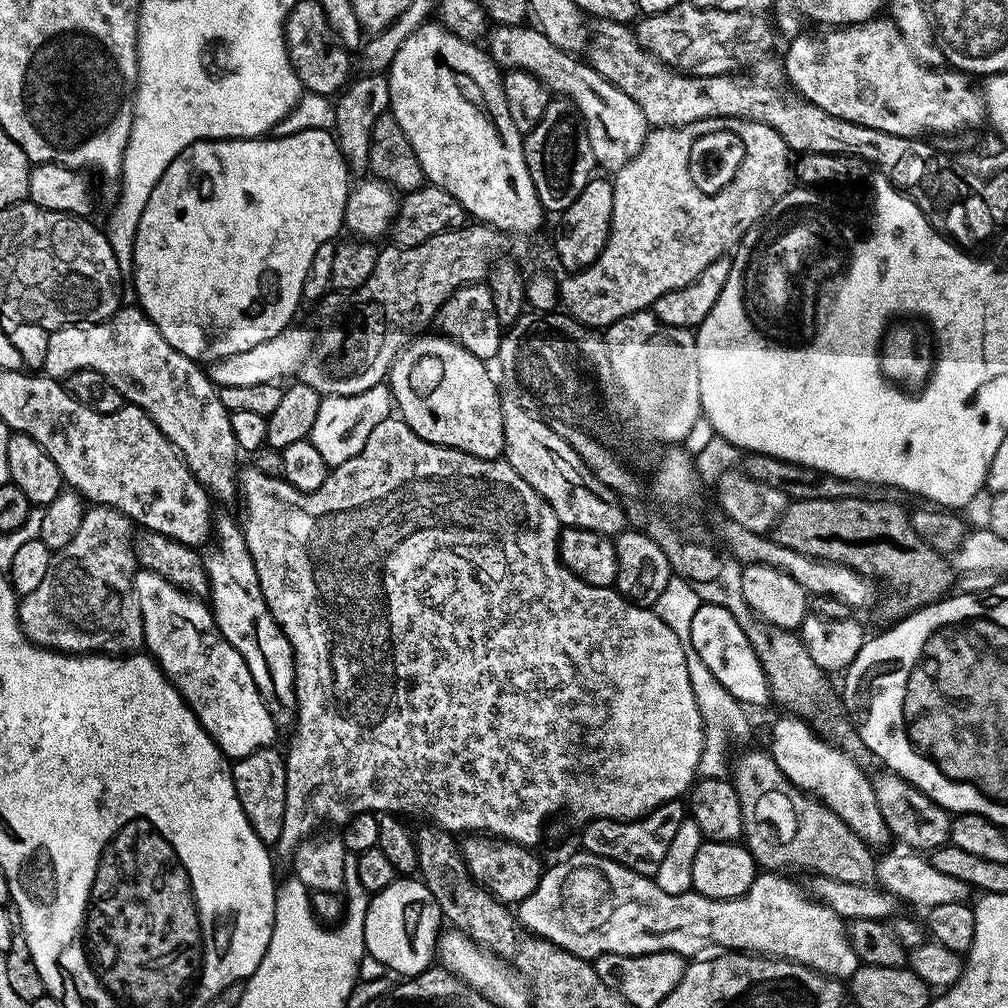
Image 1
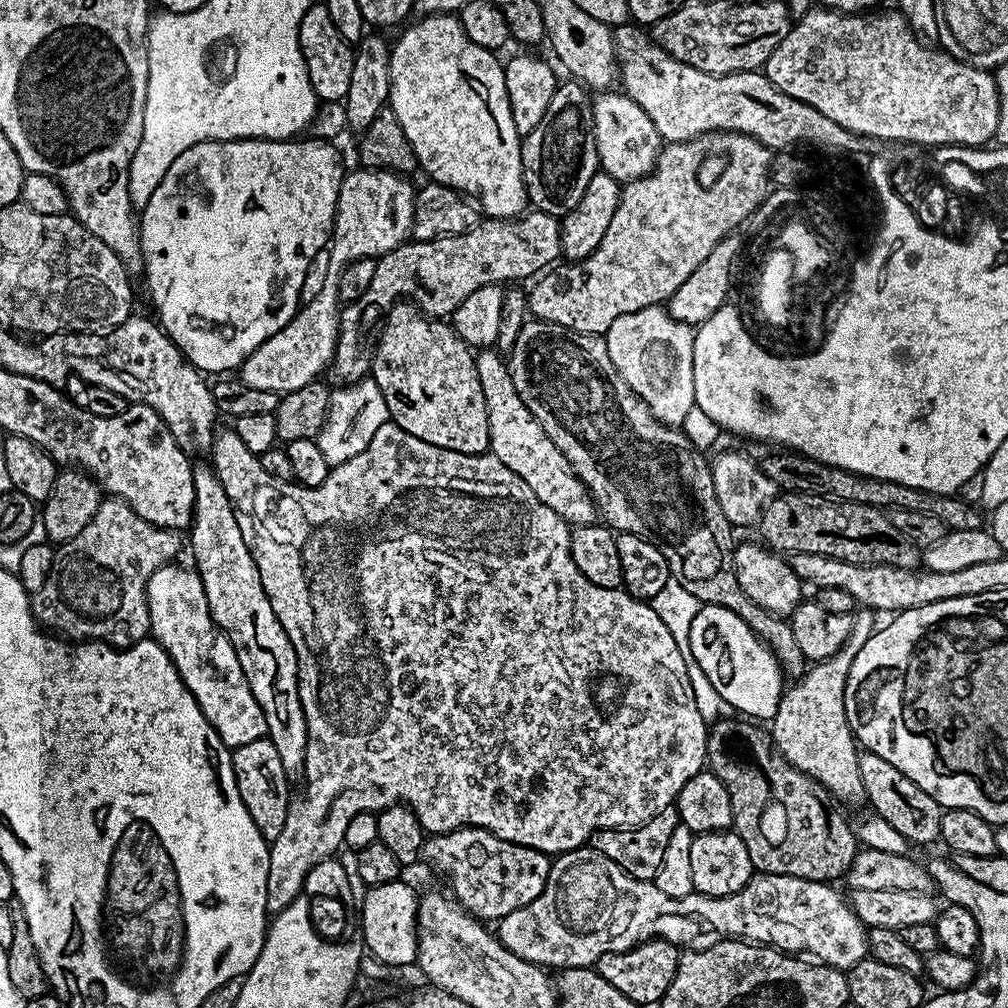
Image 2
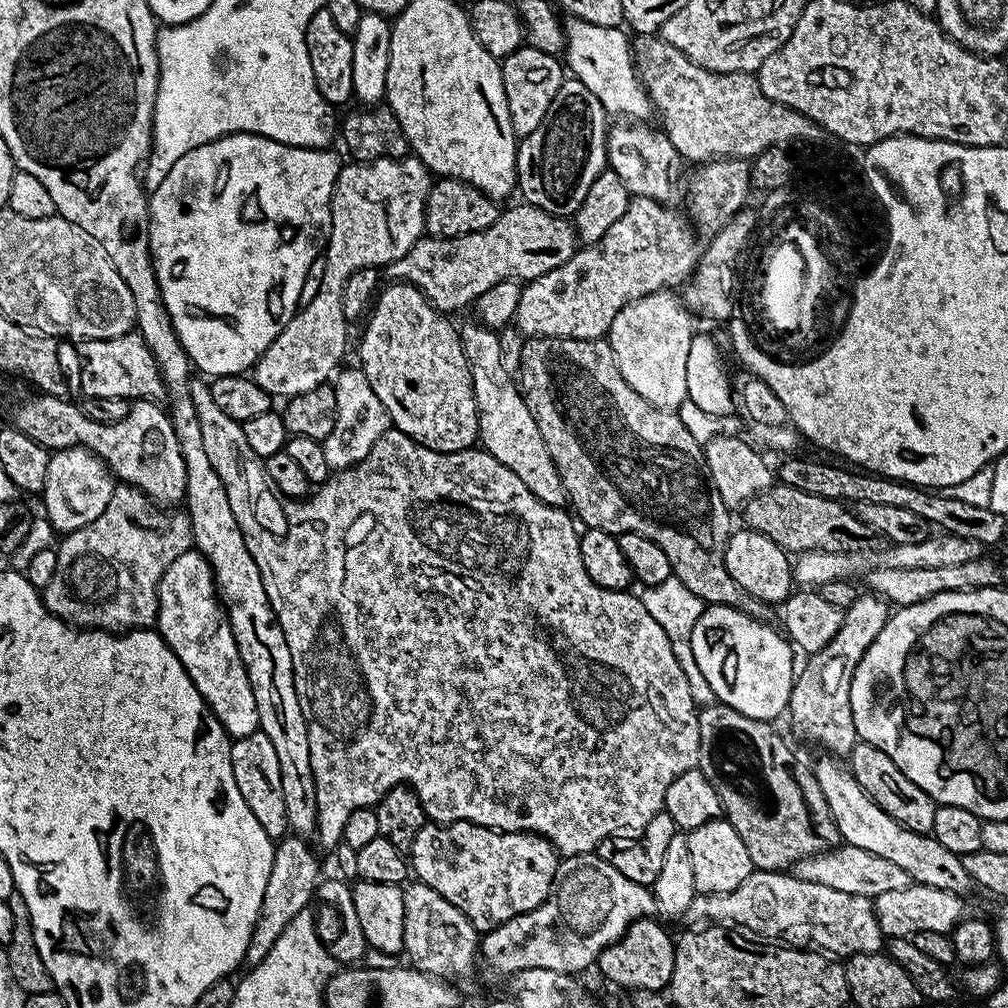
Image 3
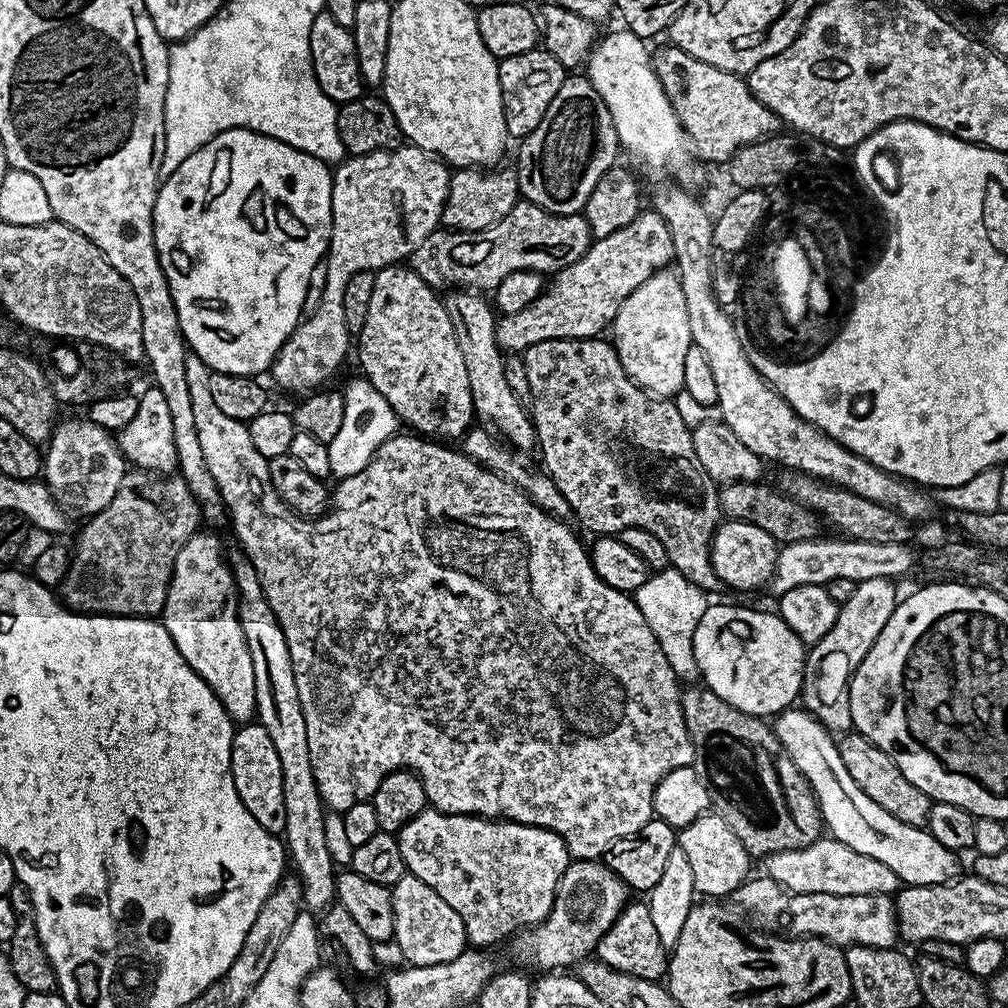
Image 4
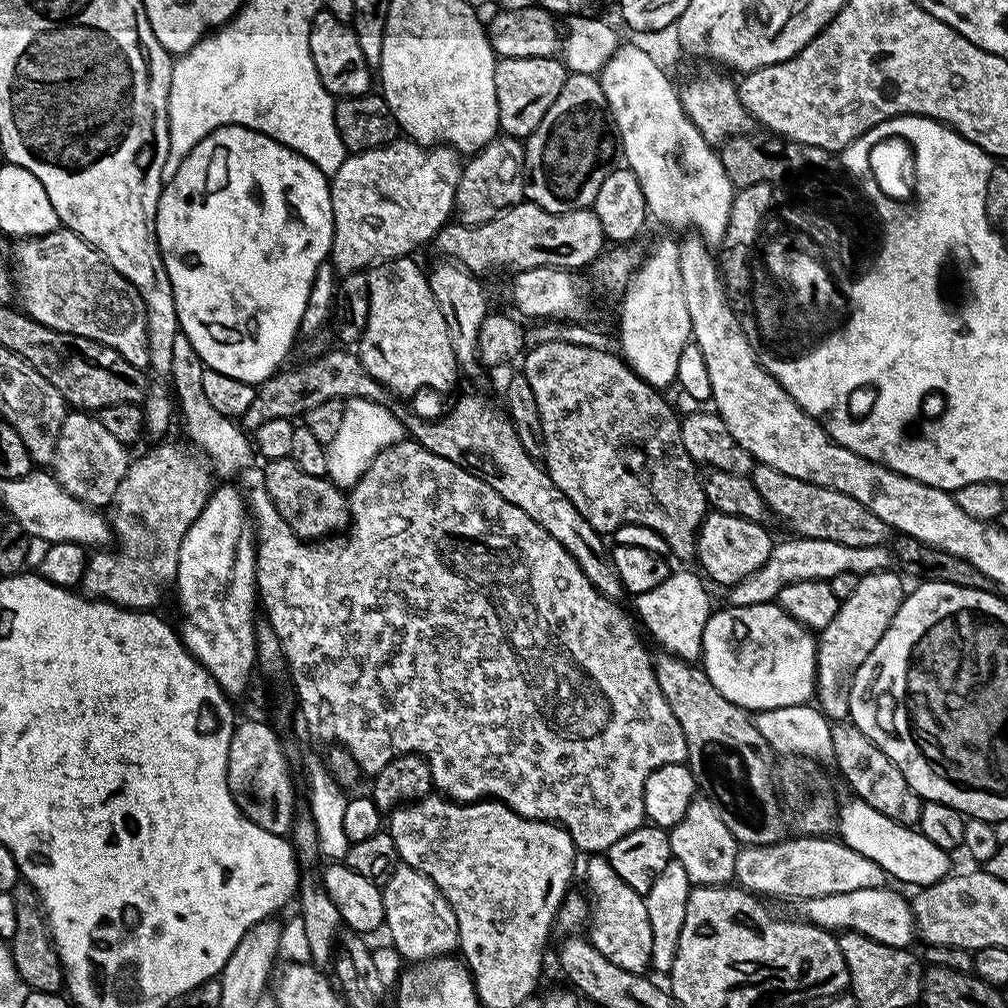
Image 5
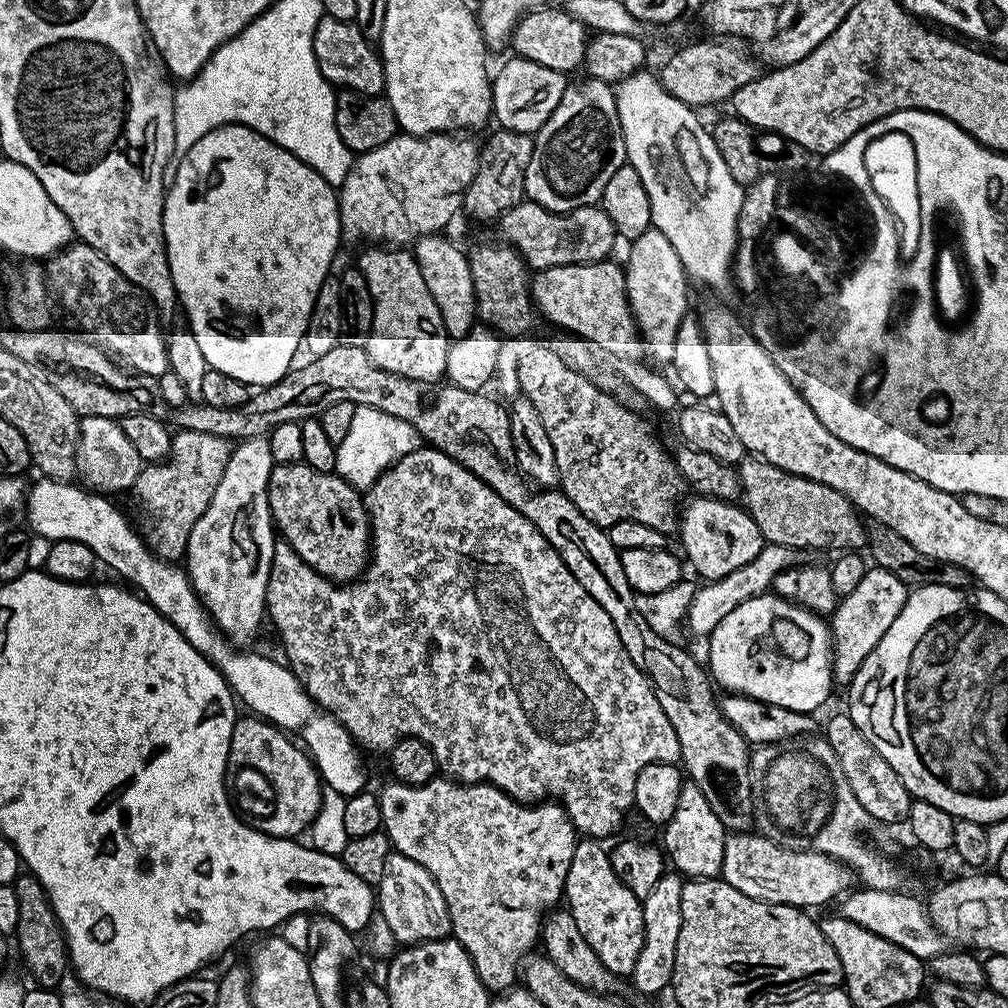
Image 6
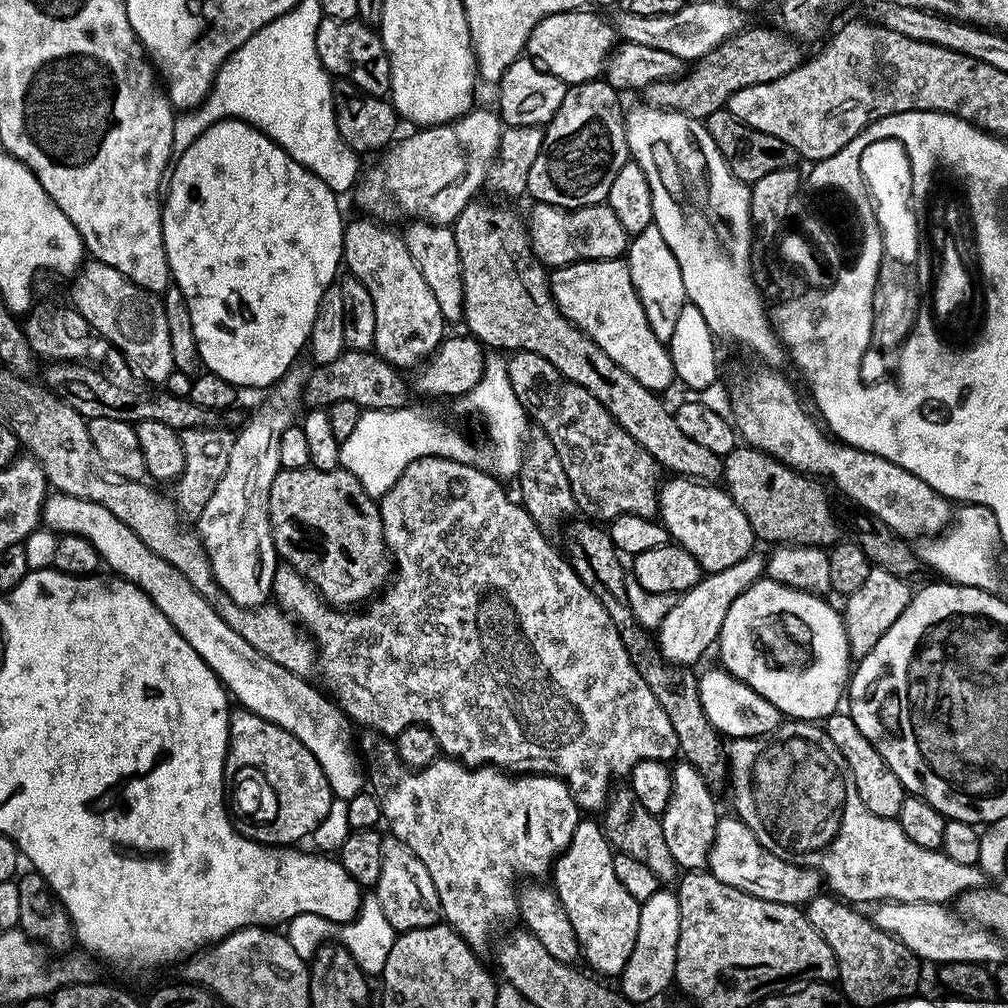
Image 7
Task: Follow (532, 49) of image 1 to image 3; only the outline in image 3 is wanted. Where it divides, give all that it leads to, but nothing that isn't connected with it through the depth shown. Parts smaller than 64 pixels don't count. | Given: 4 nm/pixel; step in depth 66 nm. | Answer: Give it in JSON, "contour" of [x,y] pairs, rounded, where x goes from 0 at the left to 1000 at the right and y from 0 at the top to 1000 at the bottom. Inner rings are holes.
{"contour":[[[611,121],[602,135],[602,166],[613,173],[626,195],[645,195],[666,207],[676,205],[677,192],[672,183],[679,165],[678,156],[669,149],[668,142],[657,129],[651,131],[637,121]]]}

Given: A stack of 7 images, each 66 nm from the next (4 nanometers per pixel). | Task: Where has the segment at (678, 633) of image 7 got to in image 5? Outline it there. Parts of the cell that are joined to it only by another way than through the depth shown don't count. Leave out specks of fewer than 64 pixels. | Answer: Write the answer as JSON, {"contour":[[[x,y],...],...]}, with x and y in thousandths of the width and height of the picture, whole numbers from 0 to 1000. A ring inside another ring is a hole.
{"contour":[[[787,531],[786,536],[778,536],[767,539],[764,546],[764,554],[748,565],[736,577],[725,580],[721,584],[721,598],[728,603],[736,601],[752,601],[764,599],[769,596],[776,581],[782,581],[788,577],[800,577],[801,575],[825,575],[827,569],[847,569],[858,571],[868,567],[879,567],[886,563],[887,553],[877,542],[835,542],[835,538],[823,538],[819,534],[800,534]]]}

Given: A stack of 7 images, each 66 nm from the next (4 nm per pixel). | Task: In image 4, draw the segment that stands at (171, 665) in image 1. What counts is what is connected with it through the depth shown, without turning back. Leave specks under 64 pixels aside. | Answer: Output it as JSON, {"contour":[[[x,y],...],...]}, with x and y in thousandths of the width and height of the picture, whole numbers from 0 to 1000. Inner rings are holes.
{"contour":[[[195,527],[177,546],[161,617],[169,633],[173,633],[177,649],[212,685],[227,712],[231,716],[246,716],[254,710],[254,686],[252,657],[248,657],[244,629],[240,629],[238,593],[217,534],[202,527]]]}

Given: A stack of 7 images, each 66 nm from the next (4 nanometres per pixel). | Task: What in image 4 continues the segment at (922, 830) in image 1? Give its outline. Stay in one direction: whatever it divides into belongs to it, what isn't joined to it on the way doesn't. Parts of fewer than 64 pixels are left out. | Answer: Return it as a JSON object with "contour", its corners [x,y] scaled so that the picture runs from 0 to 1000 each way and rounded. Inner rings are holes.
{"contour":[[[848,724],[834,729],[831,737],[835,756],[839,759],[839,764],[843,764],[843,772],[847,772],[847,776],[851,776],[851,780],[855,783],[855,788],[859,788],[859,792],[871,796],[871,800],[875,800],[875,804],[879,804],[879,808],[887,808],[887,812],[891,812],[891,815],[899,815],[899,819],[915,821],[920,818],[927,796],[922,790],[915,788],[915,784],[911,784],[911,780],[902,776],[899,768],[895,768],[895,764],[891,764],[888,756],[874,742],[869,742],[858,730]]]}

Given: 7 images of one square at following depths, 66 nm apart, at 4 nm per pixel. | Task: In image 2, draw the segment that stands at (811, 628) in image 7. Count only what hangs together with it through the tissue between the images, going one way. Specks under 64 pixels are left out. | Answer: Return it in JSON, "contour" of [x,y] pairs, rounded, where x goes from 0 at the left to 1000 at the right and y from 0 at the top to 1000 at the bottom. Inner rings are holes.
{"contour":[[[707,599],[695,601],[692,613],[688,613],[688,621],[685,621],[685,645],[687,654],[692,657],[696,665],[701,682],[706,682],[724,701],[731,702],[734,705],[731,707],[754,716],[765,715],[766,709],[772,704],[772,696],[780,686],[780,672],[770,650],[750,632],[744,621],[740,621],[740,617],[736,617],[736,613],[732,613],[732,609]]]}

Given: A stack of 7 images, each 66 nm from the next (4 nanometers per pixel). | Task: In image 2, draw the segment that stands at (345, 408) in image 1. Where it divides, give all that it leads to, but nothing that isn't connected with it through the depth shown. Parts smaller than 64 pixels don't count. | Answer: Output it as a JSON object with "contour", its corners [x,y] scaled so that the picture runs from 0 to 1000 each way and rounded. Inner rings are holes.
{"contour":[[[362,375],[348,383],[334,384],[328,390],[325,413],[313,438],[323,453],[323,458],[332,462],[351,454],[351,450],[359,450],[359,446],[367,442],[367,435],[371,435],[375,423],[386,420],[386,417],[383,395],[379,395],[379,387],[375,387],[372,377]]]}

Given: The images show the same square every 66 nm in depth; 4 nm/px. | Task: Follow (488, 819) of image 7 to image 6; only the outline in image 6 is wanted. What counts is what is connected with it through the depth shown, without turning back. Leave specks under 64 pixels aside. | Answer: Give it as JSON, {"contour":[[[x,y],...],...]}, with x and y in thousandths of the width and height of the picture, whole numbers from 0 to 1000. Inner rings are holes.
{"contour":[[[434,772],[423,776],[422,778],[398,778],[396,776],[385,776],[385,779],[381,783],[375,786],[377,802],[378,802],[378,815],[380,817],[379,823],[385,828],[385,834],[388,835],[390,842],[394,845],[398,845],[403,851],[407,851],[411,855],[415,855],[415,859],[419,859],[427,867],[427,871],[431,871],[431,875],[435,879],[435,883],[438,883],[438,891],[442,895],[442,903],[446,907],[446,915],[448,916],[447,928],[453,933],[456,938],[462,942],[462,946],[468,952],[470,962],[474,966],[474,970],[480,975],[481,980],[488,986],[499,986],[509,979],[513,975],[514,969],[518,964],[518,957],[521,955],[522,949],[529,943],[528,939],[533,939],[534,934],[538,929],[538,918],[542,906],[545,903],[553,900],[552,896],[557,896],[560,888],[560,876],[562,875],[562,867],[565,863],[565,855],[569,851],[569,843],[573,836],[573,826],[571,820],[568,819],[566,812],[563,810],[562,803],[558,801],[554,796],[533,796],[530,798],[517,798],[516,795],[511,794],[508,790],[503,790],[497,782],[492,782],[489,778],[457,778],[451,774],[445,774],[443,772]]]}

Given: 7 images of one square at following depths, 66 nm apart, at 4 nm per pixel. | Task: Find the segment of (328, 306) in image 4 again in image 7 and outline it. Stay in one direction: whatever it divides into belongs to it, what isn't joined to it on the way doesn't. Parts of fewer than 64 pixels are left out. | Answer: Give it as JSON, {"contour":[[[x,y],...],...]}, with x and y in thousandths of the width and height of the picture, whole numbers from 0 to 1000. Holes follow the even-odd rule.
{"contour":[[[475,107],[445,123],[418,126],[410,130],[413,131],[410,135],[390,142],[380,152],[381,160],[366,171],[364,168],[351,188],[353,202],[361,209],[358,211],[382,219],[391,217],[396,210],[402,210],[405,216],[441,224],[451,220],[460,205],[469,201],[471,194],[468,193],[480,187],[484,167],[496,144],[496,115],[491,110],[483,111]]]}

